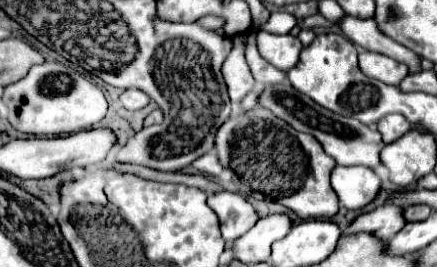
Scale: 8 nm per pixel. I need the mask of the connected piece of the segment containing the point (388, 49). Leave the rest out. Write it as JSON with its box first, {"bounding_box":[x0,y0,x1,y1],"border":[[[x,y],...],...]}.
{"bounding_box":[339,17,419,73],"border":[[[345,17],[339,23],[341,31],[345,33],[347,39],[351,39],[353,43],[361,45],[367,51],[375,51],[375,53],[383,53],[387,57],[393,57],[405,65],[409,65],[409,73],[413,73],[415,69],[419,69],[419,57],[411,51],[411,55],[405,55],[405,47],[399,45],[397,41],[393,41],[391,37],[383,35],[381,29],[377,27],[375,19],[357,19],[357,17]]]}

